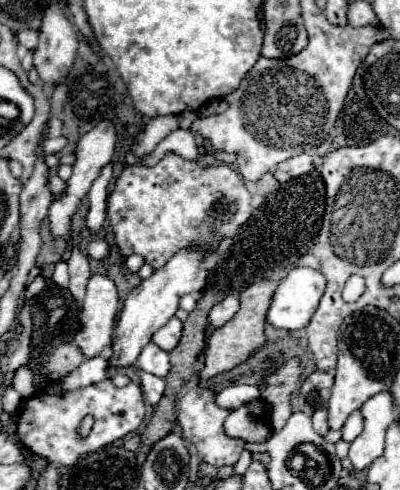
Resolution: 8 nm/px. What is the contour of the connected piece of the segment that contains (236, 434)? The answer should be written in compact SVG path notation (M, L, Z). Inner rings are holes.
M254 400L232 410L224 422L224 432L230 438L240 438L244 442L266 442L272 432L264 420L264 404Z

